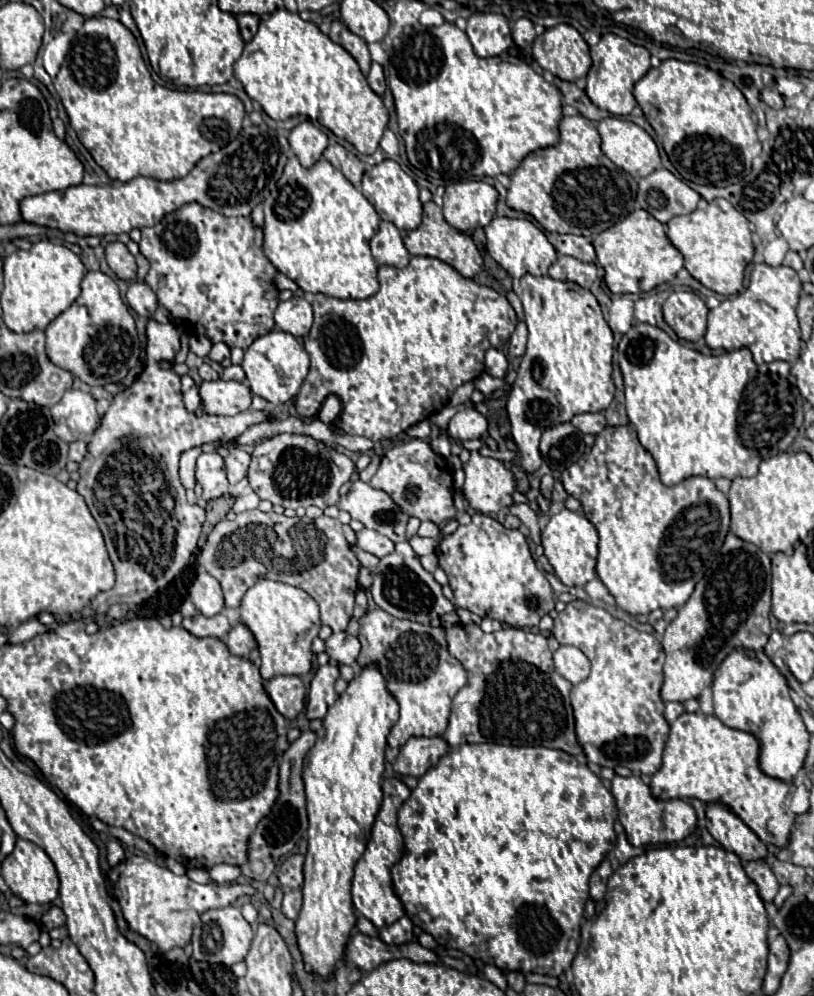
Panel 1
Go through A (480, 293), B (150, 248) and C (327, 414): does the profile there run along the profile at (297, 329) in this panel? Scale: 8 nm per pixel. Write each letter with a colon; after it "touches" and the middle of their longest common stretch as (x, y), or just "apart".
A: touches (312, 319)
B: touches (273, 314)
C: apart

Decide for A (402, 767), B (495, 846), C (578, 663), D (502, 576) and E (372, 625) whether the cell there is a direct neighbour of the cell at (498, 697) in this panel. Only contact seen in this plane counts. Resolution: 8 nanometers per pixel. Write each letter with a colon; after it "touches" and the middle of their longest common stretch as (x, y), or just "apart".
A: touches (445, 742)
B: touches (515, 745)
C: touches (559, 673)
D: touches (516, 626)
E: touches (462, 686)

